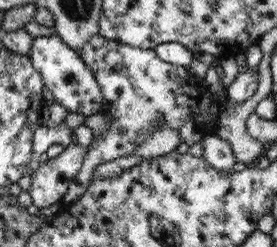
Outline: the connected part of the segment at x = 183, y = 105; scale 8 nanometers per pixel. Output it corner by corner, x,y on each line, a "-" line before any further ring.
98,33
79,51
86,66
94,72
95,79
102,87
103,109
101,112
111,119
111,127
101,140
93,140
87,147
85,161
77,177
70,183
70,190
61,200
63,206
77,202
87,192
92,182
94,169
100,163
113,161
123,155
134,155
145,138
159,126
177,131
183,119
194,117
206,133
213,133
217,117
209,116
206,106
214,102
214,93
209,91
201,78
193,77
183,66
167,63
154,49
141,49
123,45
114,39
105,39

